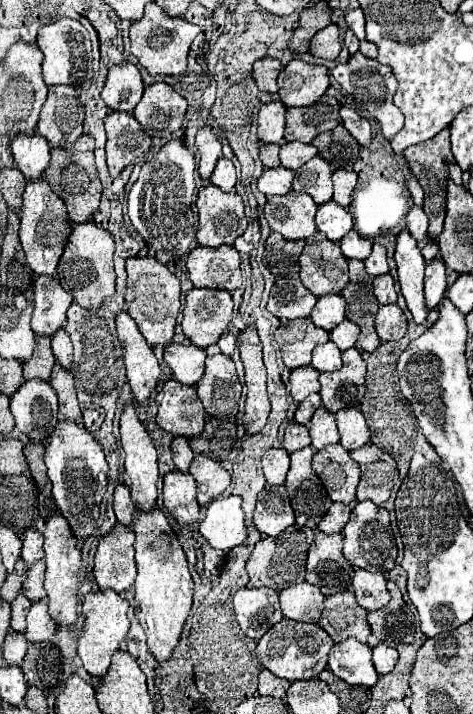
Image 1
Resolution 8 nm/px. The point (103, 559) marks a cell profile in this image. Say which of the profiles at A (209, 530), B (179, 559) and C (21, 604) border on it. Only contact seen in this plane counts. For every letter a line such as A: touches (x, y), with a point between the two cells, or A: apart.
A: apart
B: touches (134, 557)
C: apart

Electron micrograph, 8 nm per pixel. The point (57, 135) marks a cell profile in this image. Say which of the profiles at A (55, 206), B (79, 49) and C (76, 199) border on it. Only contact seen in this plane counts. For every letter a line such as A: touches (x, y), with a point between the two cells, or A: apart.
A: apart
B: touches (63, 85)
C: touches (68, 142)

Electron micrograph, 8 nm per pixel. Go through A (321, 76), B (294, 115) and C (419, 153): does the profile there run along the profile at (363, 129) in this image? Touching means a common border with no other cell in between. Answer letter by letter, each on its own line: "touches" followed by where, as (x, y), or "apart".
A: apart
B: touches (339, 114)
C: apart

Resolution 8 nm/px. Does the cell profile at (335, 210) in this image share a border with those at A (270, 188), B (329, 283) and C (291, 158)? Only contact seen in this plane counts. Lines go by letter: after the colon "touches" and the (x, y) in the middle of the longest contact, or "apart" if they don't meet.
A: apart
B: touches (327, 236)
C: apart

